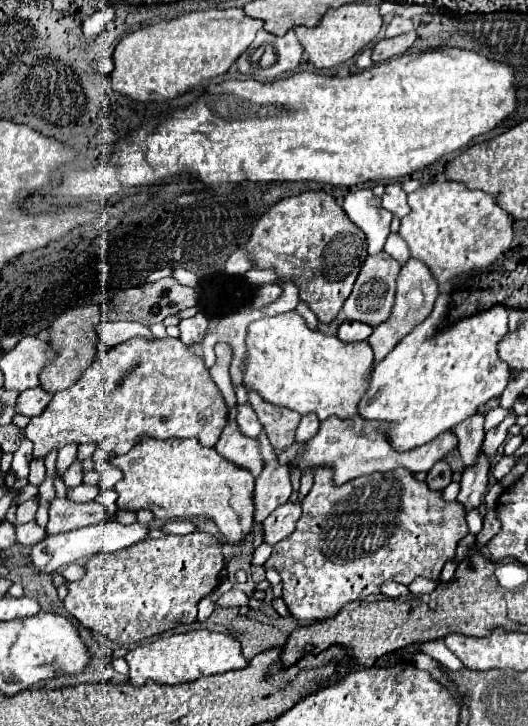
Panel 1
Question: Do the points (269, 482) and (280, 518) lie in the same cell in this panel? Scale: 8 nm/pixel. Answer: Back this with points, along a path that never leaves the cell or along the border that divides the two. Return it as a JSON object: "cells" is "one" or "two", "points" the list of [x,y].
{"cells":"two","points":[[263,523],[271,515],[271,512],[273,512],[273,510],[276,510],[278,507],[281,507],[283,504],[286,504],[289,501]]}

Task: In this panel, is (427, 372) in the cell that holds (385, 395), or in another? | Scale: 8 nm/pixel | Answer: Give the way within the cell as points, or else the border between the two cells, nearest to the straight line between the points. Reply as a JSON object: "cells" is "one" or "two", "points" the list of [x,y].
{"cells":"one","points":[[398,387]]}

